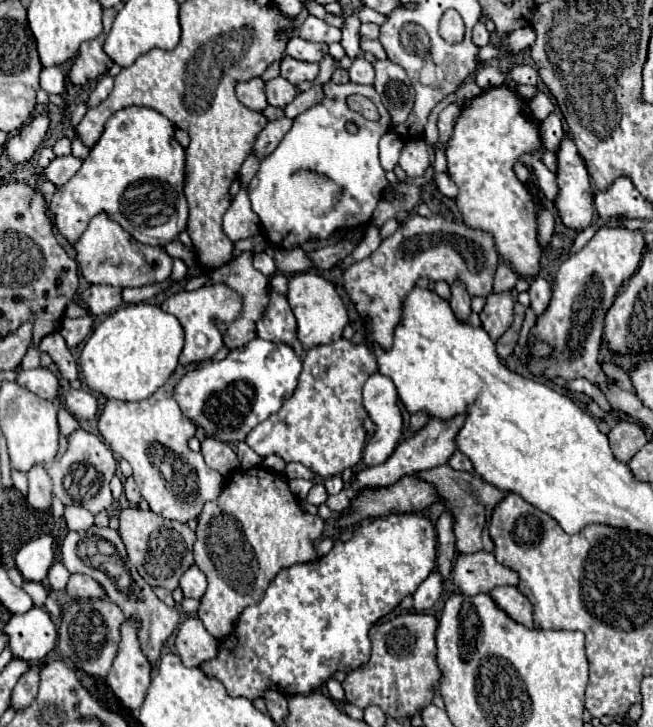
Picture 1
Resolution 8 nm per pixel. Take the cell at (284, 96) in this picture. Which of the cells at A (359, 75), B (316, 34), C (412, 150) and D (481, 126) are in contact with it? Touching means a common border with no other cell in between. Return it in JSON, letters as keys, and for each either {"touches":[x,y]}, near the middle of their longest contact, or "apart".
{"A":"apart","B":"apart","C":"apart","D":"apart"}

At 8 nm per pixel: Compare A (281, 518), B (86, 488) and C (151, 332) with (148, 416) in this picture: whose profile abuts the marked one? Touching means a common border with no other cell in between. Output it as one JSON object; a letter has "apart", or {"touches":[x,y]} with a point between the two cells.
{"A":{"touches":[208,501]},"B":{"touches":[106,443]},"C":{"touches":[142,399]}}

